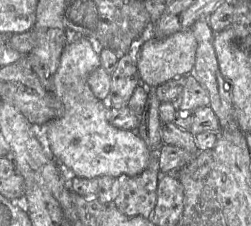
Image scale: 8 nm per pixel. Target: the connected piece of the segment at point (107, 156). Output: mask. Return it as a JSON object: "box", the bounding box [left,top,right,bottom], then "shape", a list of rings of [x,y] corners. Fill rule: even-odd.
{"box":[38,36,153,176],"shape":[[[83,36],[65,45],[51,89],[62,102],[63,114],[40,127],[38,140],[71,176],[137,176],[148,167],[153,153],[136,131],[121,130],[108,122],[106,103],[93,94],[87,82],[89,74],[100,66],[99,47],[89,38]]]}

